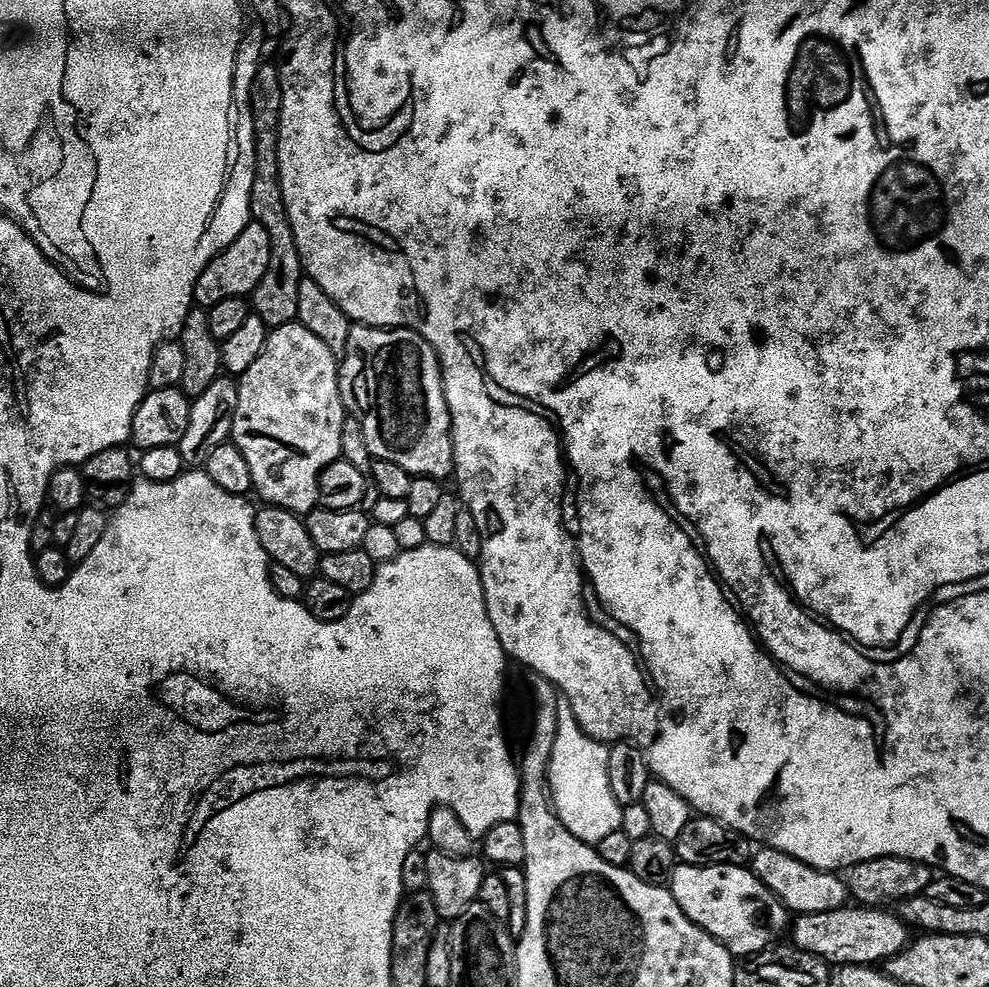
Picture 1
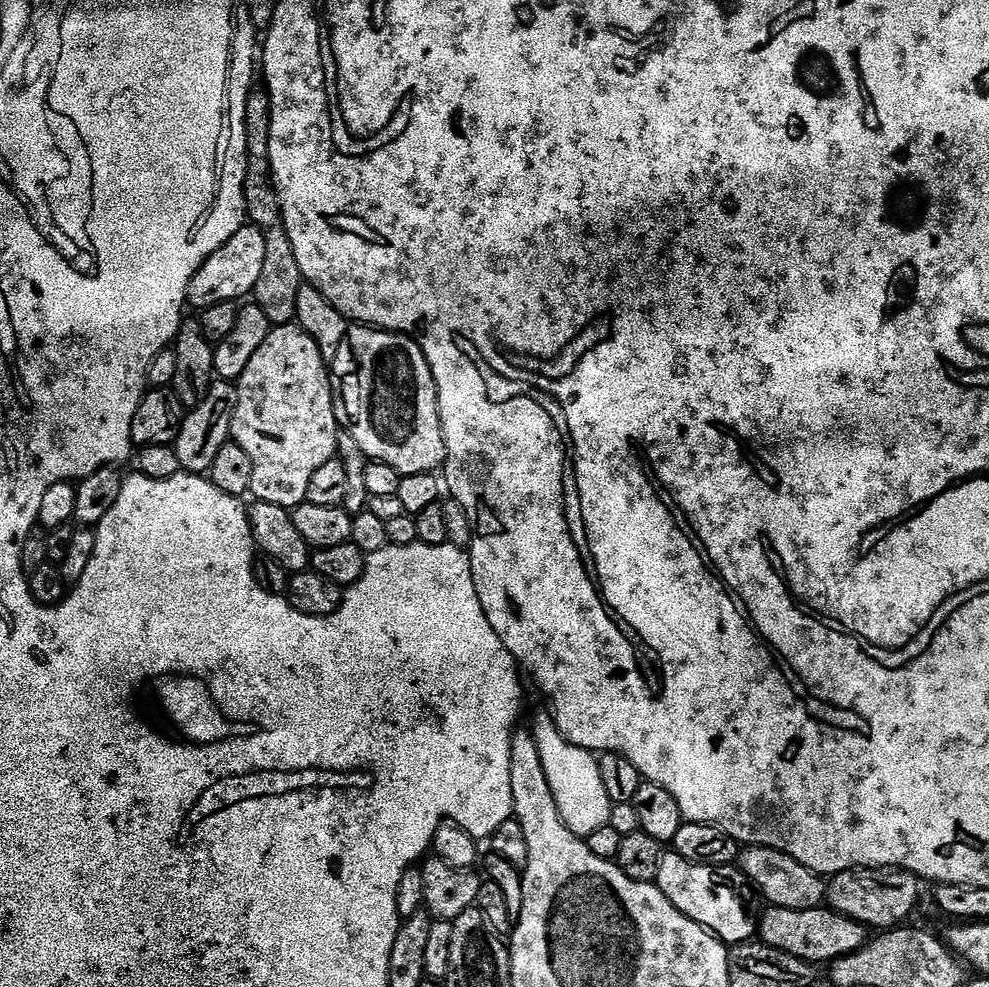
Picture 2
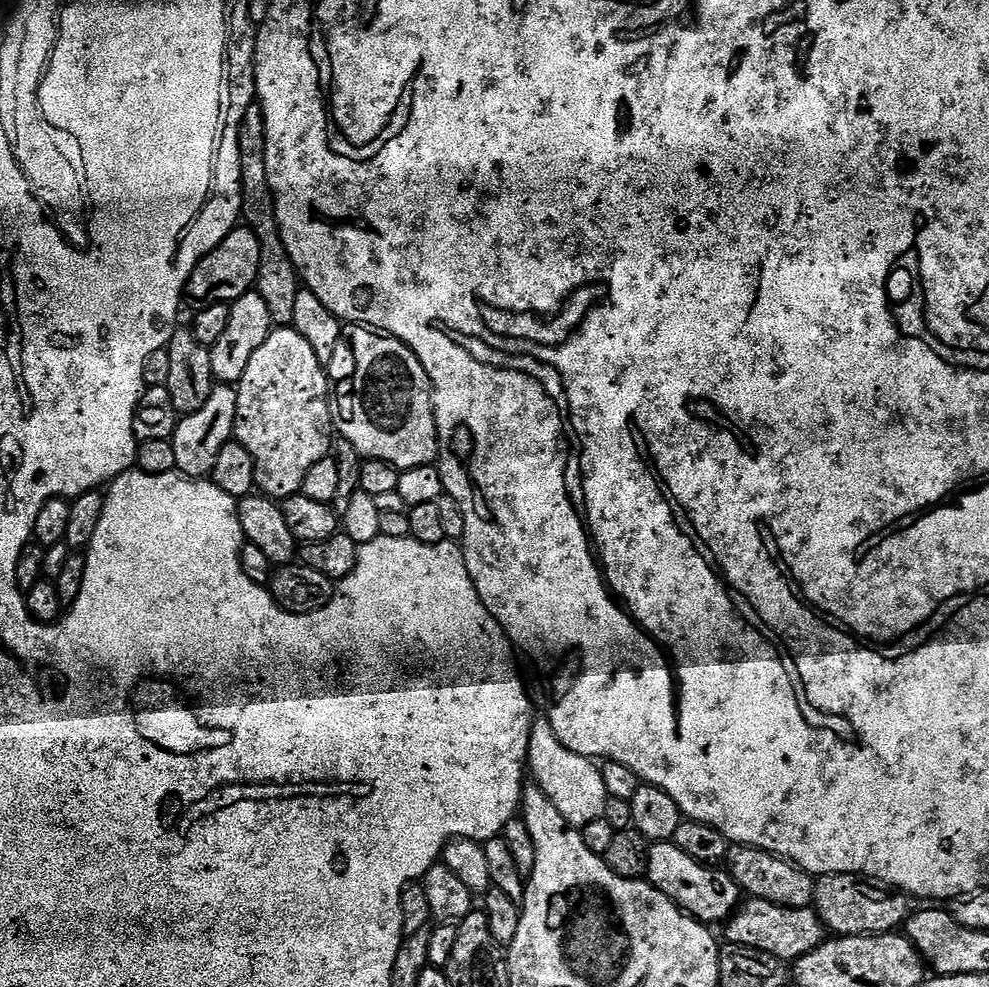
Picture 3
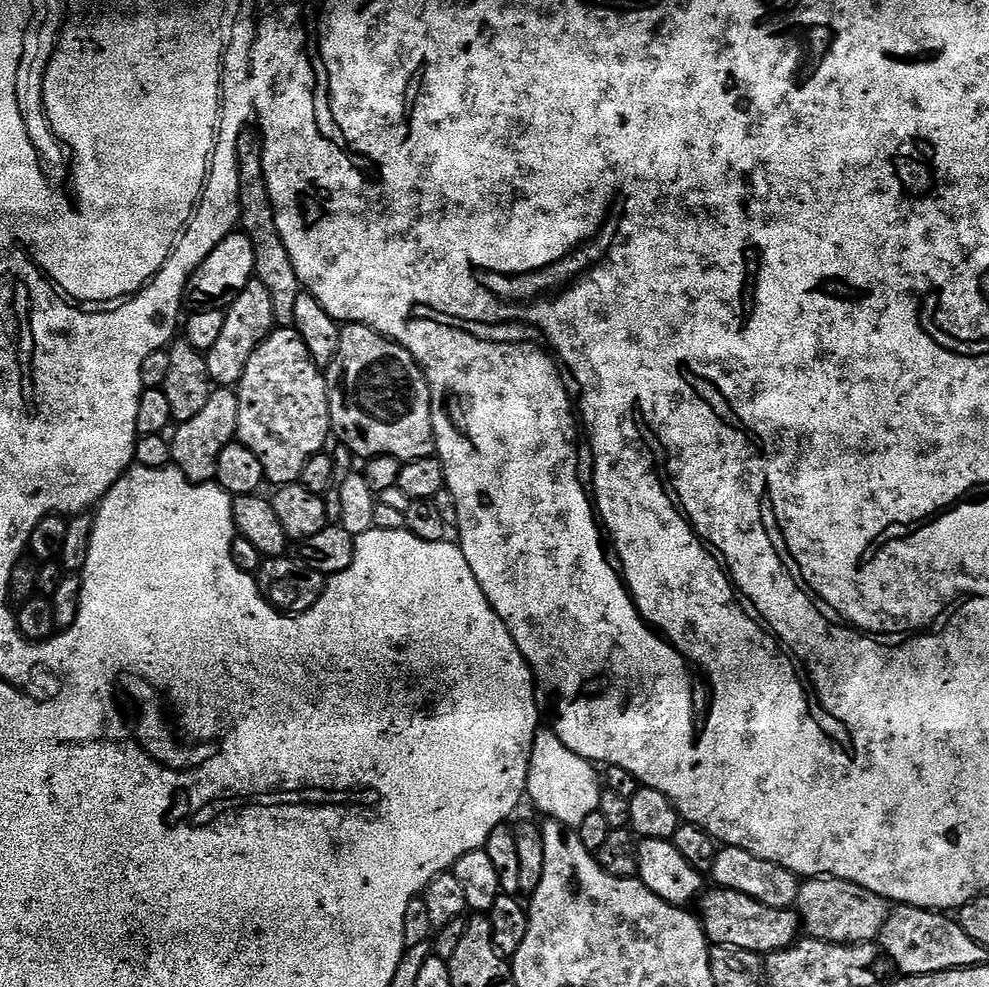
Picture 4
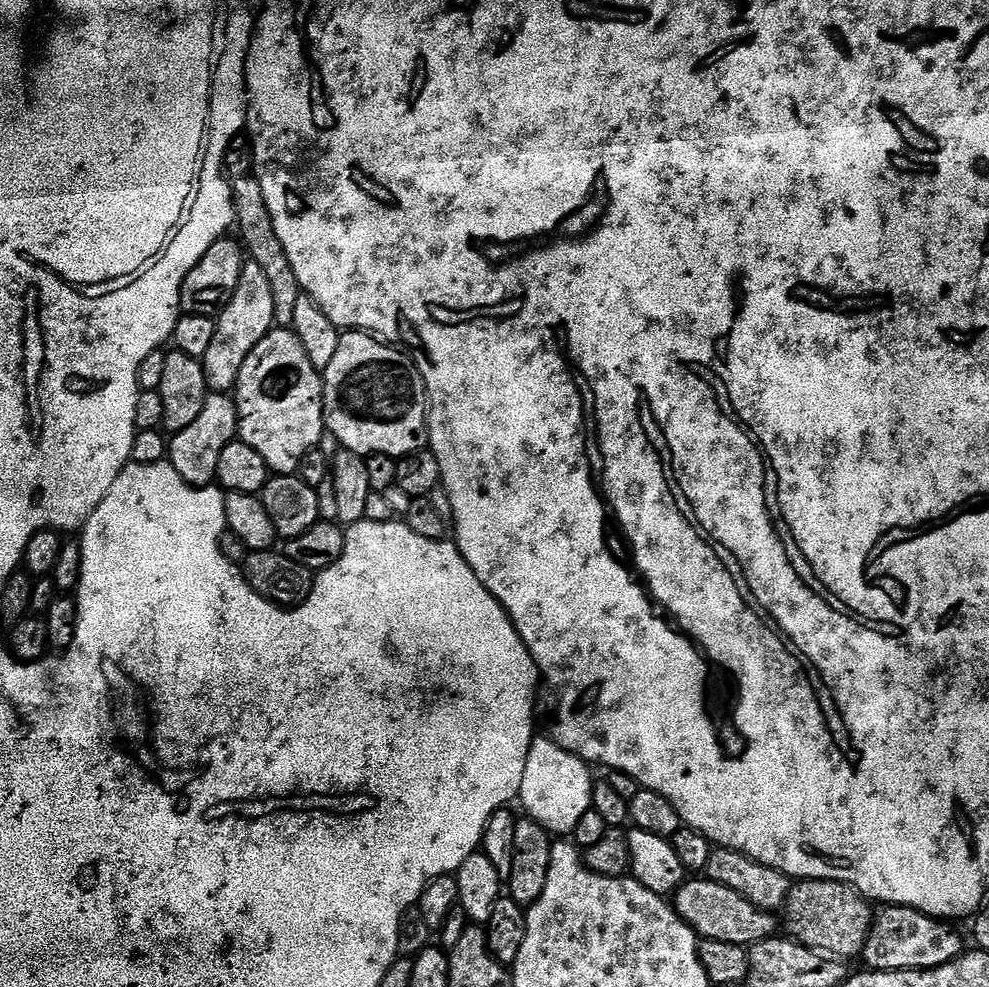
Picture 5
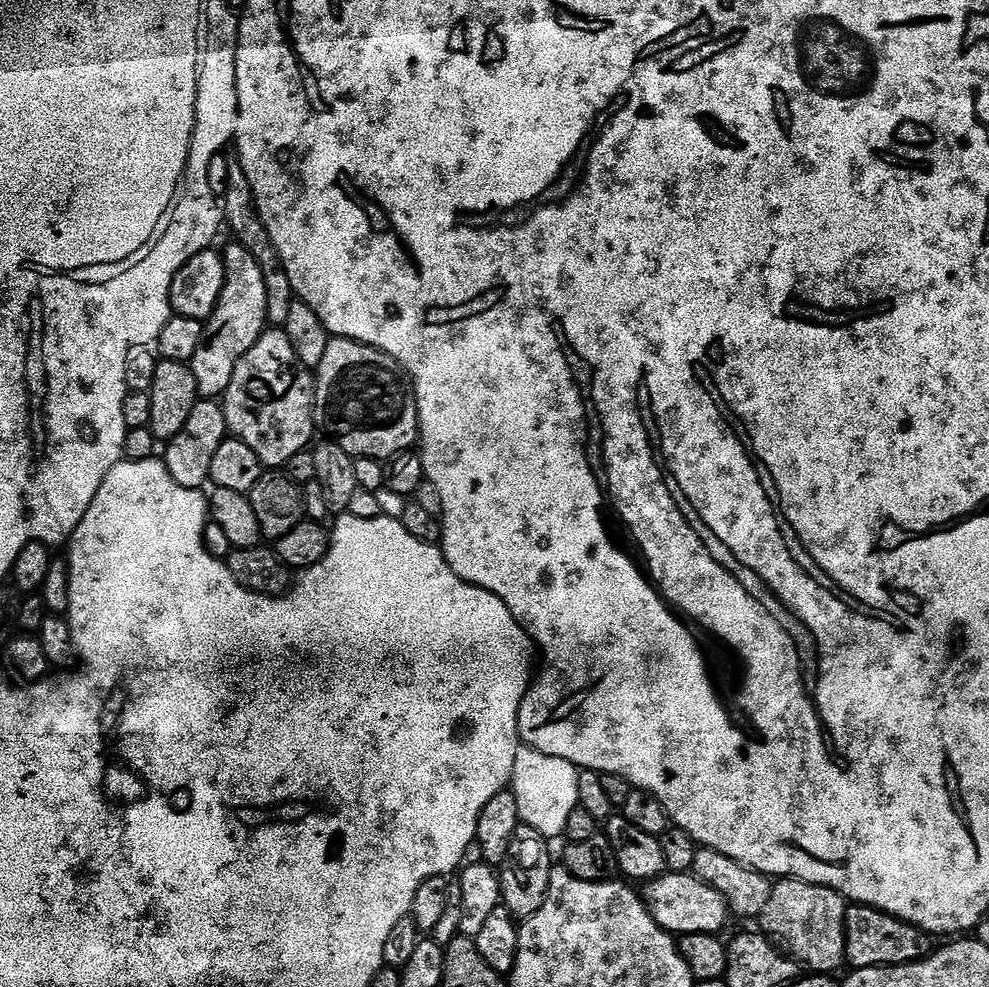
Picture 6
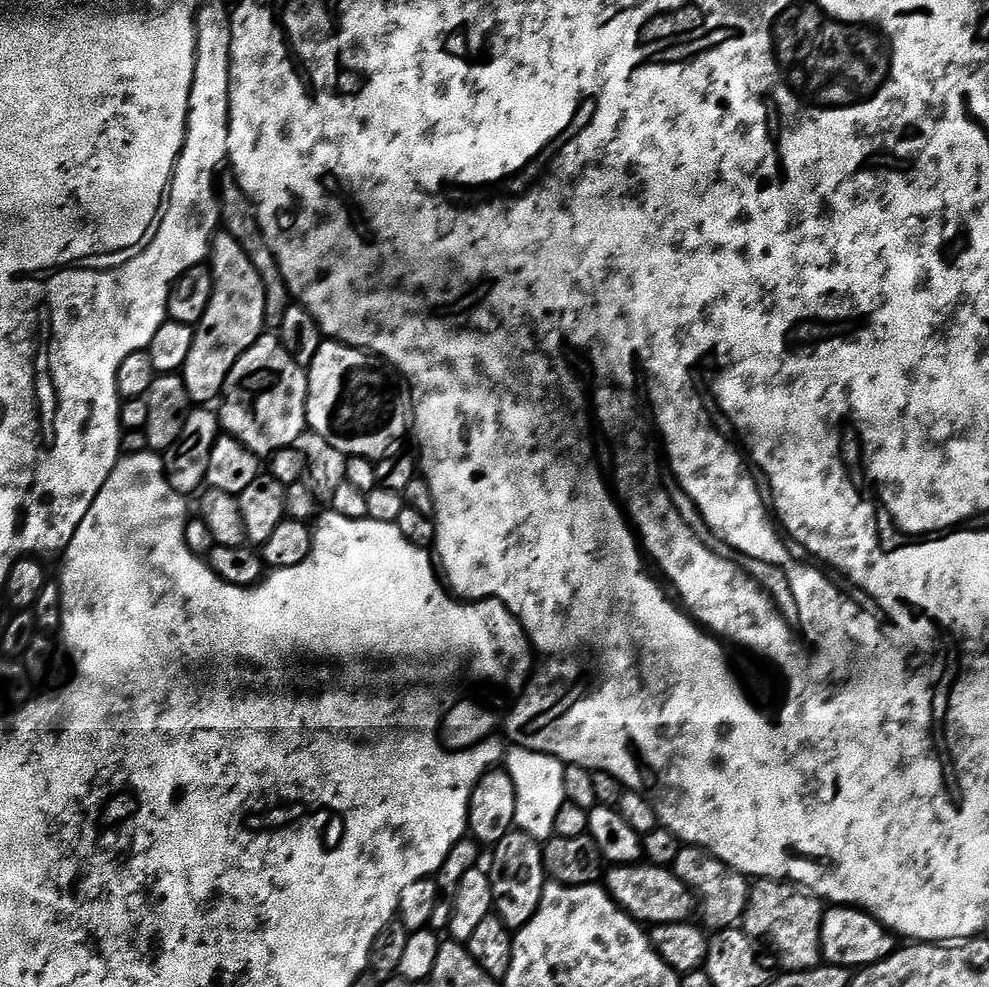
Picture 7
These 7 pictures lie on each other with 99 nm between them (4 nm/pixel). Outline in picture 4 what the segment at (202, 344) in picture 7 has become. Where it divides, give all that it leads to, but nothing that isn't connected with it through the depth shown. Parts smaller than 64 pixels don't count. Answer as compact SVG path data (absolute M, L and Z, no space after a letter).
M253 278L246 286L246 290L239 292L228 305L224 314L222 334L206 354L213 385L239 385L246 370L246 362L250 362L256 347L265 340L273 328L274 306L270 306L270 294L260 280Z

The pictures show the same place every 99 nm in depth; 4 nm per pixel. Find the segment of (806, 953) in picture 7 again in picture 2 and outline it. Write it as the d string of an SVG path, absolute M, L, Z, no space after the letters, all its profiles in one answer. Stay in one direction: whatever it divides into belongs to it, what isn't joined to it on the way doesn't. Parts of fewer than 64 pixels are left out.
M851 868L831 877L826 884L826 904L833 912L841 912L846 918L864 925L869 930L891 930L903 925L904 920L916 908L920 900L921 881L912 872L891 868Z

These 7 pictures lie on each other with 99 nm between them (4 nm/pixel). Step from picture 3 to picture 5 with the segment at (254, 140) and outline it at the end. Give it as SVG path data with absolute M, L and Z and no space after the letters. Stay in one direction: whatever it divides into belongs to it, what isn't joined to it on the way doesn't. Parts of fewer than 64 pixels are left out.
M240 142L233 143L229 147L227 156L224 157L224 168L232 186L232 201L236 207L236 224L238 229L240 228L241 237L239 236L239 239L250 259L258 262L258 266L262 266L266 278L270 278L270 290L274 290L276 324L291 325L294 306L302 294L300 283L298 278L294 278L290 258L286 258L286 250L282 250L282 242L278 242L278 234L274 234L274 222L270 218L270 210L266 210L266 202L262 198L260 183L252 170L251 151L245 145L243 148Z

